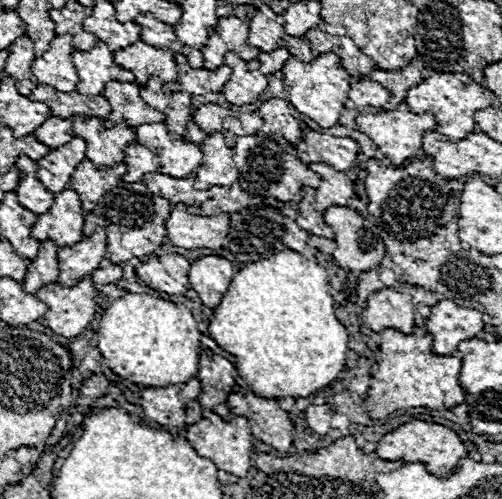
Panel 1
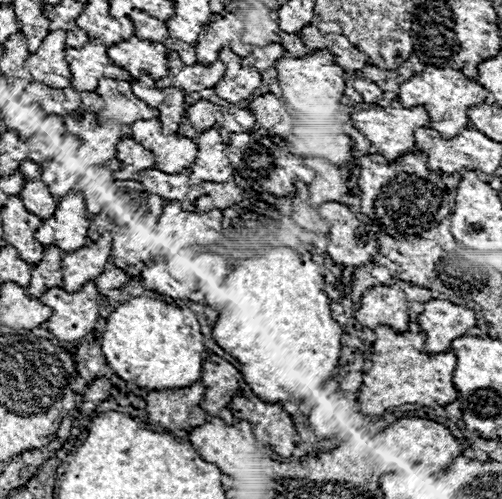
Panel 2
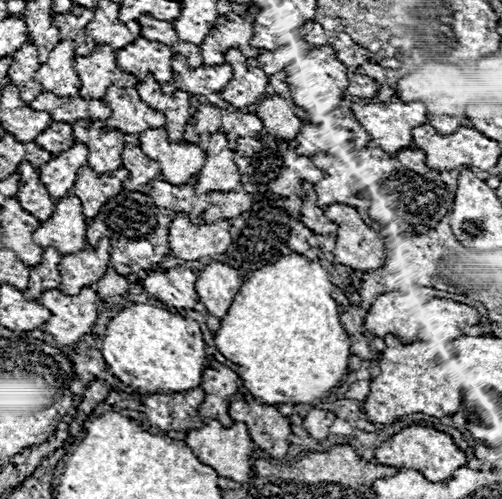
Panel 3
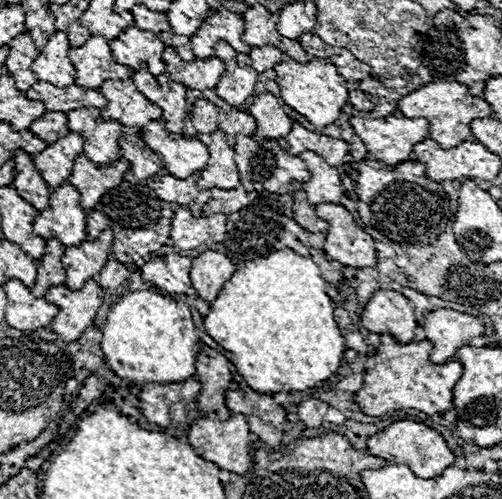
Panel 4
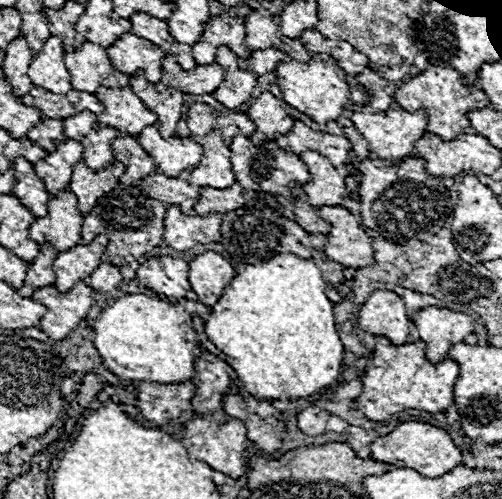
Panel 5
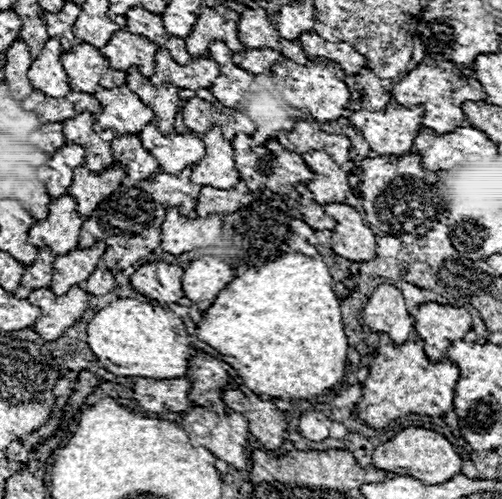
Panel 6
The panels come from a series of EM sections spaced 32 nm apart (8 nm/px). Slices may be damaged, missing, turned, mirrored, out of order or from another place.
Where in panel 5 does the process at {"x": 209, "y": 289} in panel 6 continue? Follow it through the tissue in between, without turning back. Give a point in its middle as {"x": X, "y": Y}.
{"x": 210, "y": 273}

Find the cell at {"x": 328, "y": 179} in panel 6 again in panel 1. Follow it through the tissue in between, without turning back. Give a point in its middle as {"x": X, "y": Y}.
{"x": 337, "y": 190}

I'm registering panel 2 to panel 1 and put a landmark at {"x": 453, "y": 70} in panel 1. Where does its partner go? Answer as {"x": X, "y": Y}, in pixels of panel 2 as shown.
{"x": 448, "y": 66}

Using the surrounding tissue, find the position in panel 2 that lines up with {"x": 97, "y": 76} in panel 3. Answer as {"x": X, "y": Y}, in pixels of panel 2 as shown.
{"x": 87, "y": 68}

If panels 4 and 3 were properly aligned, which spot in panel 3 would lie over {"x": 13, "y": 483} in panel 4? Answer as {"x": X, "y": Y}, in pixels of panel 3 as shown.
{"x": 28, "y": 482}

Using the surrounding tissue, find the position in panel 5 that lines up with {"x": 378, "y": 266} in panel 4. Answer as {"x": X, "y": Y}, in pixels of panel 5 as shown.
{"x": 377, "y": 266}

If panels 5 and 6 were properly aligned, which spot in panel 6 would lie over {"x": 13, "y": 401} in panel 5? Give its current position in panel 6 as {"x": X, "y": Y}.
{"x": 10, "y": 399}

